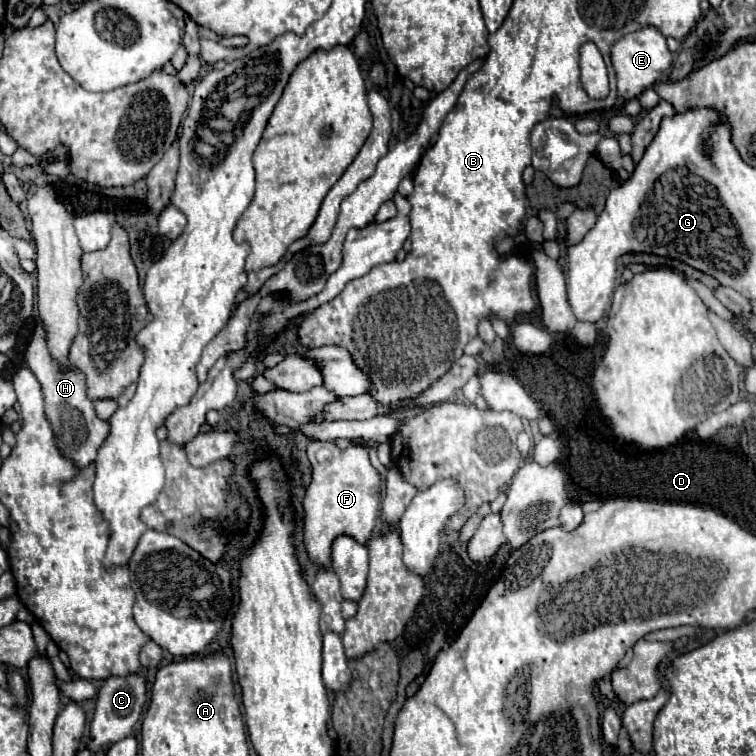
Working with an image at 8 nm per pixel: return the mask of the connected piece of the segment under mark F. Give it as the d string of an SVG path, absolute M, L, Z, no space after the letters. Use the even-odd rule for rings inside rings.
M314 440L306 448L308 460L312 464L312 482L304 498L304 538L308 556L330 566L330 546L336 536L354 536L360 544L370 540L370 530L376 524L380 512L380 492L382 480L378 470L370 462L368 446L352 444L348 448L338 448L334 442Z

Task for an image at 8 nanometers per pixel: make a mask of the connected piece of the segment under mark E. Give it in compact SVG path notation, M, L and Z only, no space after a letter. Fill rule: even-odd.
M642 28L622 36L612 44L612 66L618 78L618 96L622 96L624 100L634 100L670 72L672 54L666 46L666 38L656 28Z

